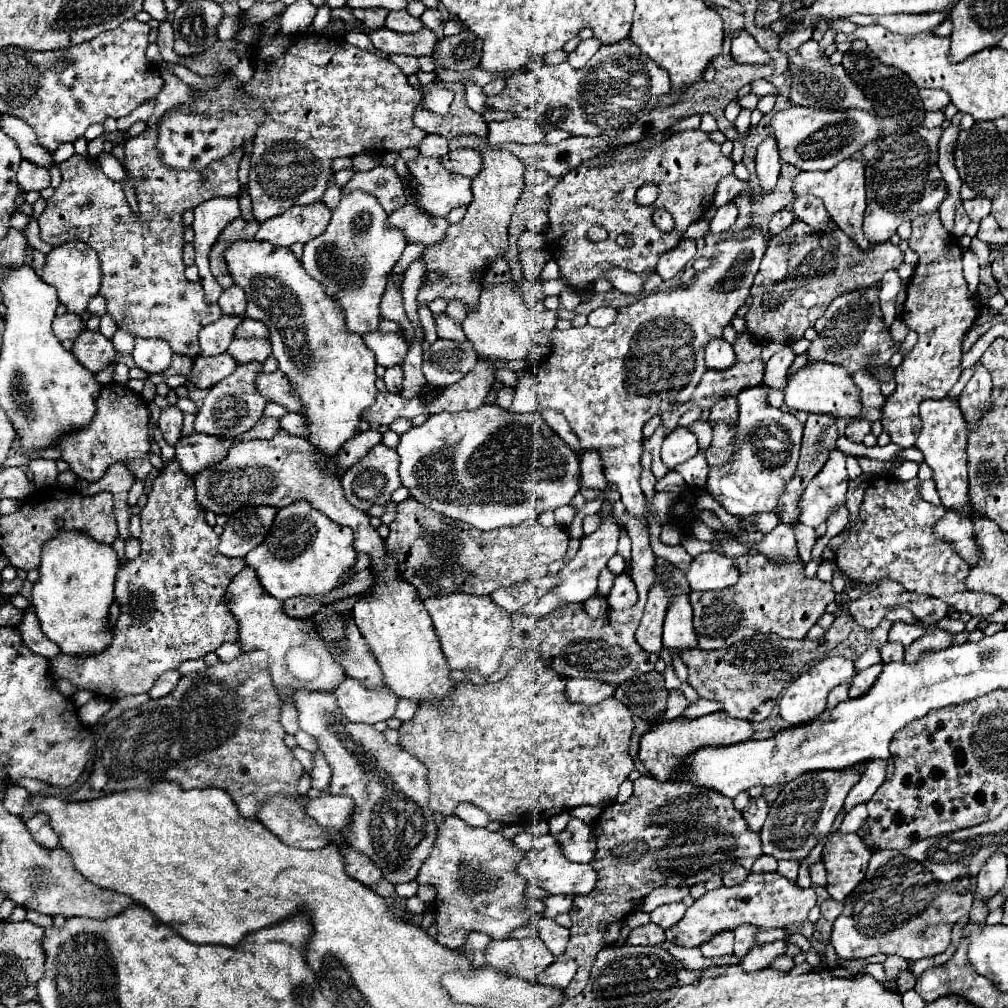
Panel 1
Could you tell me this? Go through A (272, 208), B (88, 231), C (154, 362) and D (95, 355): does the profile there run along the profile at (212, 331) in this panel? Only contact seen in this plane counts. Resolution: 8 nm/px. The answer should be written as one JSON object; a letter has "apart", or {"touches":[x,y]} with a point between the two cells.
{"A":"apart","B":{"touches":[201,329]},"C":"apart","D":"apart"}

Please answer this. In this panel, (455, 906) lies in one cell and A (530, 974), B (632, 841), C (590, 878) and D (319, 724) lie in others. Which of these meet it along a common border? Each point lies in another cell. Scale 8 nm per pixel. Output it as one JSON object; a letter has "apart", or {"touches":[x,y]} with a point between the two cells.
{"A":{"touches":[499,939]},"B":"apart","C":{"touches":[518,872]},"D":{"touches":[428,854]}}

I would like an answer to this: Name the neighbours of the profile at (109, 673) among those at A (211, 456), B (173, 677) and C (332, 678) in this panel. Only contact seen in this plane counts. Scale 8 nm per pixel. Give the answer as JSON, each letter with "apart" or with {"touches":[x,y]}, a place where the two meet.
{"A":{"touches":[182,469]},"B":{"touches":[160,675]},"C":{"touches":[227,605]}}

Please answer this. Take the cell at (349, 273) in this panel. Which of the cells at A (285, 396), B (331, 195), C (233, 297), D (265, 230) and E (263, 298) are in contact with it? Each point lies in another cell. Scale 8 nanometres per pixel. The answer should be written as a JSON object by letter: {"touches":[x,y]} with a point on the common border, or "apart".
{"A":"apart","B":{"touches":[338,204]},"C":"apart","D":{"touches":[323,231]},"E":{"touches":[331,298]}}

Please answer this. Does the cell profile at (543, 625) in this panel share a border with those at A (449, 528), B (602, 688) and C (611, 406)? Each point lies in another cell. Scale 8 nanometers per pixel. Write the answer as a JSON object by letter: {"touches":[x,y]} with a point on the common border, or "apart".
{"A":{"touches":[457,591]},"B":{"touches":[592,678]},"C":{"touches":[636,519]}}

